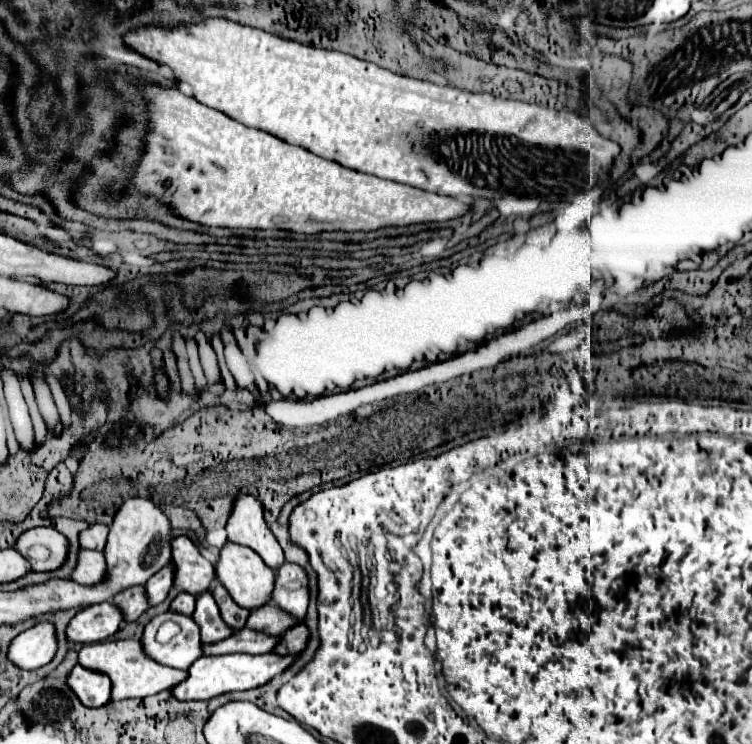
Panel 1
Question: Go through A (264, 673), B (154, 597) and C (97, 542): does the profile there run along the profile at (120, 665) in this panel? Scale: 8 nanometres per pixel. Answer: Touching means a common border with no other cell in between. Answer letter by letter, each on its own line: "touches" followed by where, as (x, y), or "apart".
A: touches (180, 681)
B: apart
C: apart

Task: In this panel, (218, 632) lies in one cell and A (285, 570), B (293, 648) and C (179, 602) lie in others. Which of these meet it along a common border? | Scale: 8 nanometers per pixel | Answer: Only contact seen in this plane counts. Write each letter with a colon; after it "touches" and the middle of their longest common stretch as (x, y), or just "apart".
A: apart
B: apart
C: touches (194, 607)

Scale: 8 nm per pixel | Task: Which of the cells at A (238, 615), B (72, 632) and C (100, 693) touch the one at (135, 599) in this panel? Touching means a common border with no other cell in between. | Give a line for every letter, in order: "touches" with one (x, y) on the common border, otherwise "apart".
A: apart
B: touches (118, 610)
C: apart

